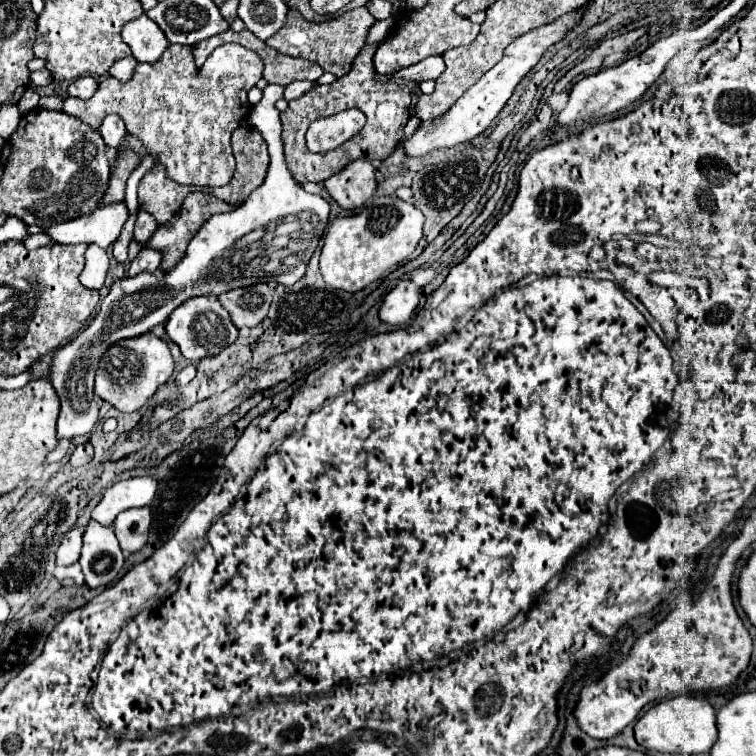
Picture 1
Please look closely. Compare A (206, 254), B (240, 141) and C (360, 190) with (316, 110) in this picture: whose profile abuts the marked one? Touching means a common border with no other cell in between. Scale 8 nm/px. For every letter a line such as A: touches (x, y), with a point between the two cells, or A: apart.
A: touches (284, 153)
B: apart
C: touches (345, 166)

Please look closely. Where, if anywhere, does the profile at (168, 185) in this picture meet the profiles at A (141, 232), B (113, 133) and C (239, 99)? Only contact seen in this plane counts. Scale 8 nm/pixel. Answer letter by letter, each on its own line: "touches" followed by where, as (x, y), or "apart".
A: touches (151, 215)
B: apart
C: touches (171, 178)

